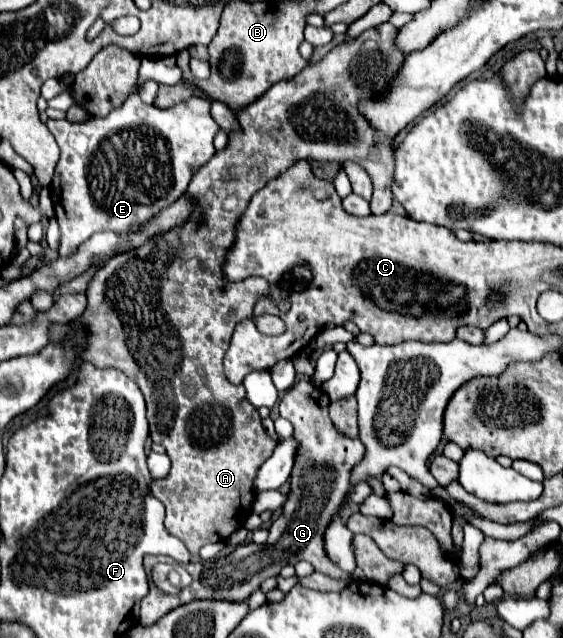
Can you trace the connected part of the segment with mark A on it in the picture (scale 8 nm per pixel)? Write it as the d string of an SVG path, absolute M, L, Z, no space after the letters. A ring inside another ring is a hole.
M384 23L378 25L378 27L372 27L372 29L366 29L364 33L360 33L356 39L352 41L342 41L338 45L334 45L318 63L310 63L306 69L302 69L296 77L292 77L290 81L280 81L276 85L272 85L268 89L268 93L264 93L260 99L256 99L252 105L248 105L244 111L238 113L238 119L240 119L240 125L242 125L242 133L234 133L230 135L228 139L228 145L224 151L216 153L206 165L202 165L202 169L198 169L198 173L194 173L188 189L186 189L186 197L190 197L196 207L194 211L190 213L190 217L186 219L186 223L182 225L176 225L164 233L158 233L158 237L152 237L150 241L146 241L142 247L138 249L132 249L130 253L122 253L118 257L112 257L96 275L94 275L94 281L90 281L90 287L92 287L92 299L88 301L88 307L86 311L82 313L82 317L78 317L76 321L72 323L64 323L64 325L50 325L48 329L48 335L50 335L50 343L58 345L62 343L64 339L70 339L72 335L78 335L82 333L84 339L86 339L86 347L80 351L80 359L82 361L88 361L100 369L104 367L114 367L114 369L120 369L124 371L130 379L134 379L140 387L140 391L144 393L146 397L146 405L148 405L148 423L150 423L150 437L154 443L160 443L162 447L166 447L166 453L172 461L172 467L170 467L170 473L164 477L164 479L156 479L152 481L150 485L150 491L156 499L160 499L166 507L166 529L168 533L176 535L192 555L198 555L198 551L206 545L206 543L218 543L218 541L224 541L228 539L236 529L240 529L244 525L244 521L248 519L248 515L252 513L252 503L254 503L254 497L256 497L256 491L254 491L254 479L256 479L256 473L260 469L260 465L270 457L270 453L274 451L276 447L276 441L270 439L262 427L262 421L260 421L260 415L258 415L258 409L246 399L246 389L244 385L232 385L226 375L224 375L224 369L222 369L222 359L224 359L224 353L228 351L228 345L230 345L230 337L232 337L232 331L236 327L238 321L242 319L248 319L252 317L252 307L254 307L254 301L258 299L258 295L264 295L266 289L268 289L268 283L266 279L255 276L255 282L243 282L234 283L234 285L228 285L222 277L222 257L230 245L230 241L234 241L234 221L238 221L238 215L242 213L242 209L246 209L250 197L260 189L262 183L266 183L268 179L276 177L278 173L282 173L286 167L290 167L296 159L316 159L320 163L324 161L336 161L336 163L342 163L346 159L358 163L362 169L366 169L366 173L370 175L372 183L374 183L374 195L372 195L372 201L370 201L370 207L372 207L372 213L374 215L382 215L386 213L390 207L392 207L392 183L394 183L394 137L386 137L382 131L378 131L360 111L358 111L358 105L362 101L368 101L368 99L378 99L382 93L386 93L390 89L390 79L394 79L398 75L398 71L402 69L402 63L406 59L406 53L402 53L398 47L396 47L396 35L398 35L398 29L392 25L392 23L386 23L386 29L384 29ZM160 309L164 313L164 321L172 327L172 329L160 329Z

